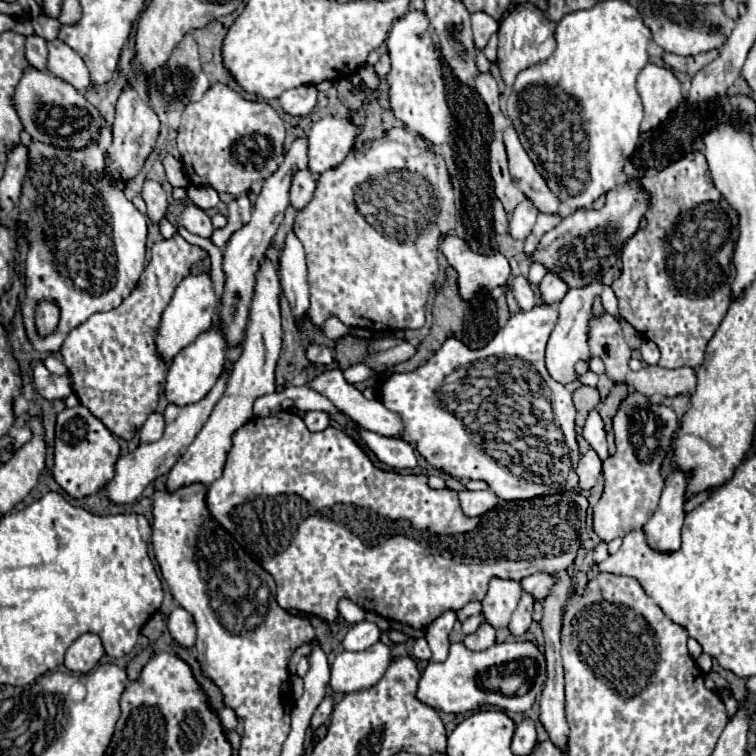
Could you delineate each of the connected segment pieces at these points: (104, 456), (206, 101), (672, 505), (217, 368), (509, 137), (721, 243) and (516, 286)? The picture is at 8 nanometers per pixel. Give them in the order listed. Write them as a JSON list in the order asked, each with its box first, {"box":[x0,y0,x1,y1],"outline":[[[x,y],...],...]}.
[{"box":[53,405,119,499],"outline":[[[77,405],[71,409],[63,409],[57,415],[53,478],[67,495],[81,499],[105,487],[115,475],[117,457],[119,443],[113,439],[111,431],[101,423],[101,419],[93,417],[87,407]]]},{"box":[177,83,285,195],"outline":[[[215,83],[197,103],[189,103],[181,115],[177,145],[183,169],[193,185],[209,185],[215,191],[241,195],[255,181],[267,179],[283,159],[285,127],[277,111],[261,101],[247,101],[225,83]]]},{"box":[643,471,685,553],"outline":[[[681,471],[673,473],[663,487],[661,501],[653,517],[643,525],[647,535],[647,545],[659,553],[673,553],[681,547],[681,527],[683,527],[683,493],[685,493],[685,475]]]},{"box":[165,321,225,405],"outline":[[[215,321],[207,333],[201,333],[191,345],[187,345],[171,363],[165,379],[165,397],[173,405],[191,405],[201,401],[211,387],[217,383],[225,363],[225,339],[219,329],[219,323]]]},{"box":[503,127,559,213],"outline":[[[513,127],[503,129],[503,143],[509,157],[509,173],[513,177],[513,183],[523,191],[527,199],[533,201],[533,205],[541,213],[557,213],[559,201],[545,185],[545,179],[537,173],[533,161],[525,153],[525,149],[519,143],[519,137]]]},{"box":[611,151,737,367],"outline":[[[695,151],[661,169],[657,175],[643,177],[639,181],[643,189],[651,193],[651,207],[645,213],[647,225],[637,231],[621,251],[621,277],[611,285],[619,301],[619,315],[625,317],[645,339],[653,341],[659,347],[659,367],[697,367],[703,361],[705,345],[709,343],[729,309],[731,283],[735,279],[733,251],[737,221],[727,201],[715,189],[711,175],[705,169],[705,155],[701,151]]]},{"box":[509,275,537,311],"outline":[[[523,275],[513,277],[511,283],[509,283],[509,289],[511,289],[515,301],[519,303],[519,307],[523,311],[529,311],[529,309],[533,309],[537,305],[537,295],[535,295],[531,283],[527,281],[527,277],[523,277]]]}]

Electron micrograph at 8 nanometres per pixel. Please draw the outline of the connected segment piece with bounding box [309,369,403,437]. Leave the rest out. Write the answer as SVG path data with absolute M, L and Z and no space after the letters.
M331 369L331 371L325 371L321 373L319 377L315 377L309 387L317 393L321 393L323 397L327 397L329 401L333 401L333 405L343 413L347 415L349 419L353 419L359 427L367 429L367 431L373 431L373 433L379 433L379 435L385 435L385 437L399 437L403 433L403 423L401 423L401 417L393 411L389 411L387 407L381 405L381 401L377 399L365 399L365 395L355 389L353 385L349 385L343 377L343 371L341 369Z

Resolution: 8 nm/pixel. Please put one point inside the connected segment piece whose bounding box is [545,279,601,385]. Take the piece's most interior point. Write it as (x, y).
(568, 343)

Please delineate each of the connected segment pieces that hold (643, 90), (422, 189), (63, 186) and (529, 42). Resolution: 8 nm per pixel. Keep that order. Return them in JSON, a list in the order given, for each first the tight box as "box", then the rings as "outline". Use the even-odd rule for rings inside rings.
[{"box":[637,63,683,131],"outline":[[[647,63],[637,77],[637,93],[645,107],[641,131],[655,129],[683,101],[681,83],[671,69]]]},{"box":[293,129,455,333],"outline":[[[389,129],[381,139],[371,139],[365,141],[361,147],[355,147],[349,151],[345,161],[325,173],[319,175],[317,179],[317,189],[313,193],[311,203],[301,209],[295,217],[293,223],[293,233],[297,233],[299,241],[305,247],[307,255],[307,281],[309,281],[309,293],[311,293],[311,307],[309,307],[309,319],[315,325],[323,325],[323,321],[329,315],[337,315],[345,325],[349,327],[361,327],[369,329],[375,333],[385,333],[385,331],[397,331],[397,329],[421,329],[425,323],[425,303],[431,285],[437,279],[437,249],[441,239],[455,227],[455,201],[453,201],[453,189],[449,183],[449,173],[443,157],[433,153],[427,145],[425,139],[409,133],[407,129]]]},{"box":[17,133,147,353],"outline":[[[99,133],[93,145],[85,149],[57,149],[41,141],[29,143],[29,169],[23,181],[17,225],[25,227],[29,253],[25,261],[25,301],[21,315],[27,339],[37,351],[57,353],[71,329],[87,321],[97,311],[111,311],[135,289],[141,271],[145,269],[147,217],[139,213],[125,197],[123,185],[105,173],[105,153],[99,147]],[[41,297],[53,297],[61,309],[61,321],[53,335],[39,339],[35,331],[35,305]]]},{"box":[497,3,555,87],"outline":[[[531,3],[515,7],[499,27],[497,65],[505,85],[511,87],[521,69],[545,61],[553,53],[553,49],[555,49],[555,23],[545,19],[545,15]]]}]

